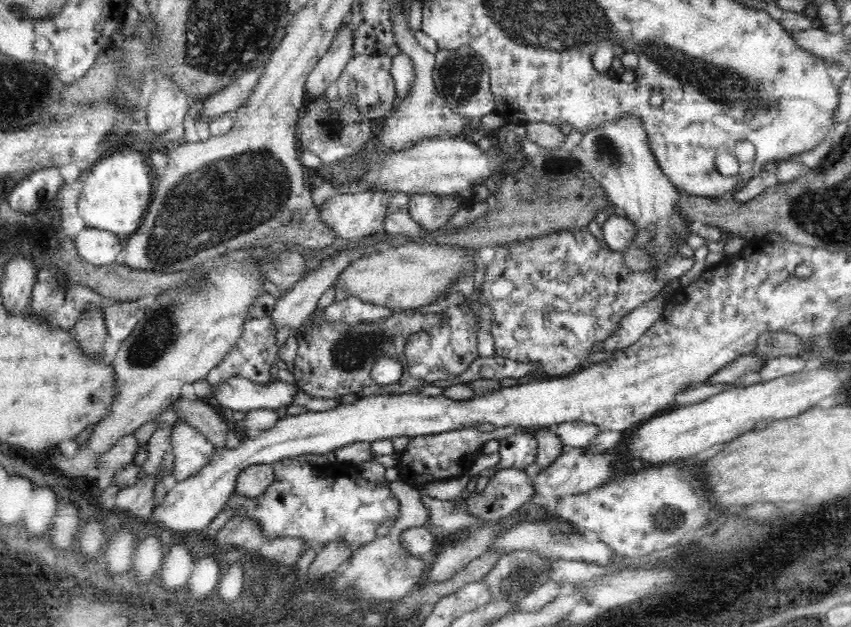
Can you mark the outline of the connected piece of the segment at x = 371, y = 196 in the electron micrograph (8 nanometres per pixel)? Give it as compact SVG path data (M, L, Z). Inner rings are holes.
M356 190L354 192L341 192L335 196L328 197L318 206L314 206L318 211L315 219L327 225L335 232L336 238L349 241L383 232L382 222L386 217L387 201L383 197L390 197L390 192L370 190Z

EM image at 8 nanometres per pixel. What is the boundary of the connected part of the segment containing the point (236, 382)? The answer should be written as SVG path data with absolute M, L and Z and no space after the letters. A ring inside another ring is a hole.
M230 376L220 384L209 384L210 396L225 410L254 410L272 408L282 412L284 406L294 405L296 387L275 377L266 385L252 382L241 376Z

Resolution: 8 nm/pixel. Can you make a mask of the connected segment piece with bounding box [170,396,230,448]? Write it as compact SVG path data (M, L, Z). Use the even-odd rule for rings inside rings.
M180 396L170 407L178 419L196 427L215 448L226 446L226 436L230 432L229 422L222 412L216 413L210 405L202 401L202 398Z

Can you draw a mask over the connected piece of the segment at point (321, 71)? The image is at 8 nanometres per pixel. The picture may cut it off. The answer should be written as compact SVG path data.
M348 27L341 28L334 37L328 52L307 76L305 92L309 99L317 100L324 92L326 93L351 58L352 33Z

